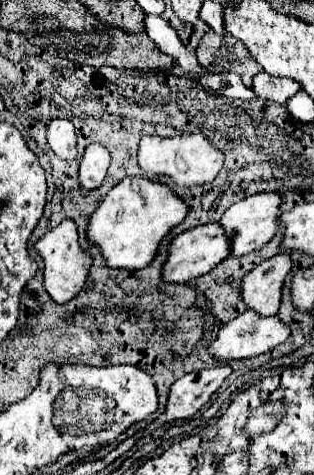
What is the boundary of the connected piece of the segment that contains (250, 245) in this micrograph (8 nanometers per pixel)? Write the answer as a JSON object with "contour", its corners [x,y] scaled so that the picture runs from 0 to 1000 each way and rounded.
{"contour":[[[818,406],[742,427],[704,457],[704,478],[717,495],[729,495],[736,541],[787,537],[812,524],[831,524],[882,486],[882,436],[895,432],[895,415],[882,406]]]}

